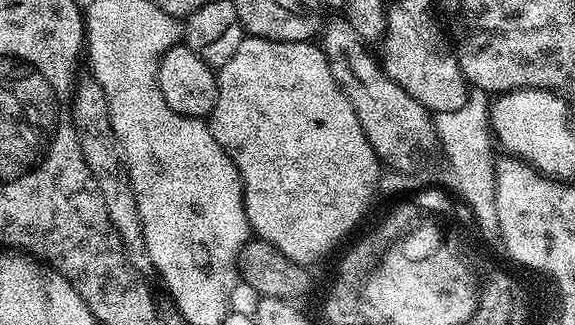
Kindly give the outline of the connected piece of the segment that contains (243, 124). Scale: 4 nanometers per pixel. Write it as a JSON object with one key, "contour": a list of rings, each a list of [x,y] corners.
{"contour":[[[245,35],[234,58],[218,69],[216,105],[207,121],[218,146],[234,162],[244,187],[248,227],[295,264],[313,266],[328,256],[356,228],[378,195],[381,162],[350,106],[350,98],[330,74],[330,62],[319,43],[282,42]]]}

